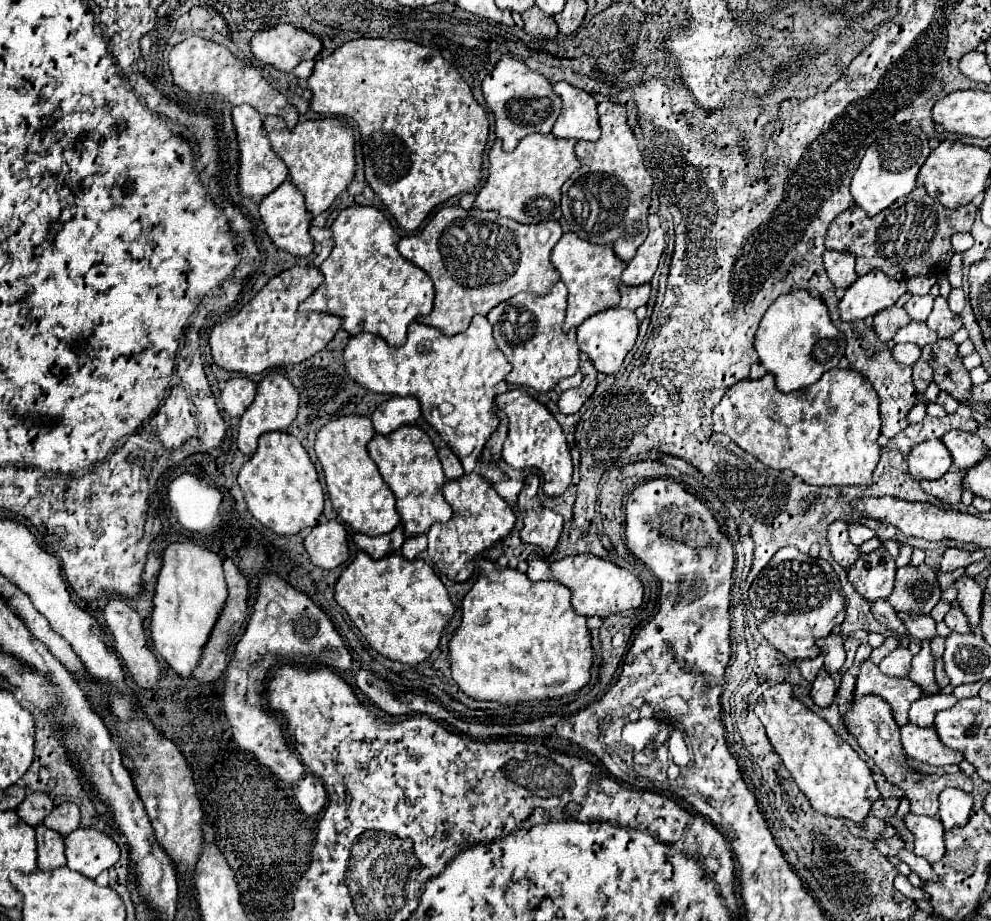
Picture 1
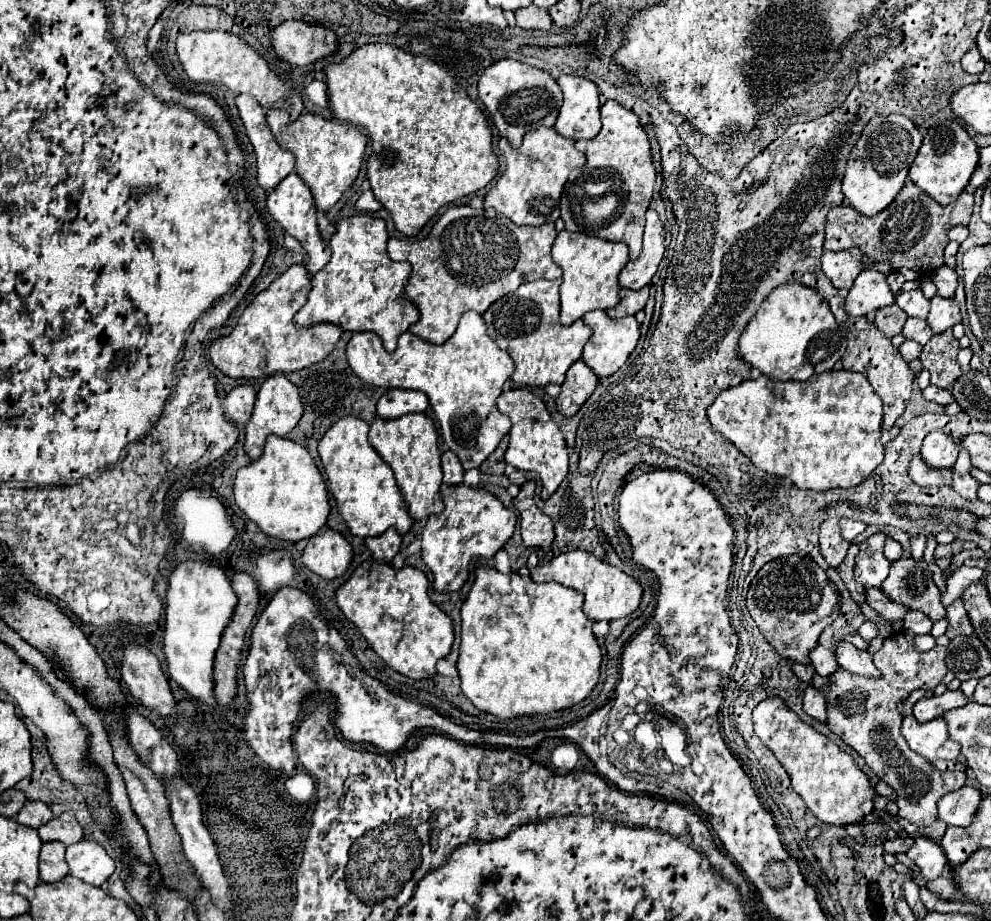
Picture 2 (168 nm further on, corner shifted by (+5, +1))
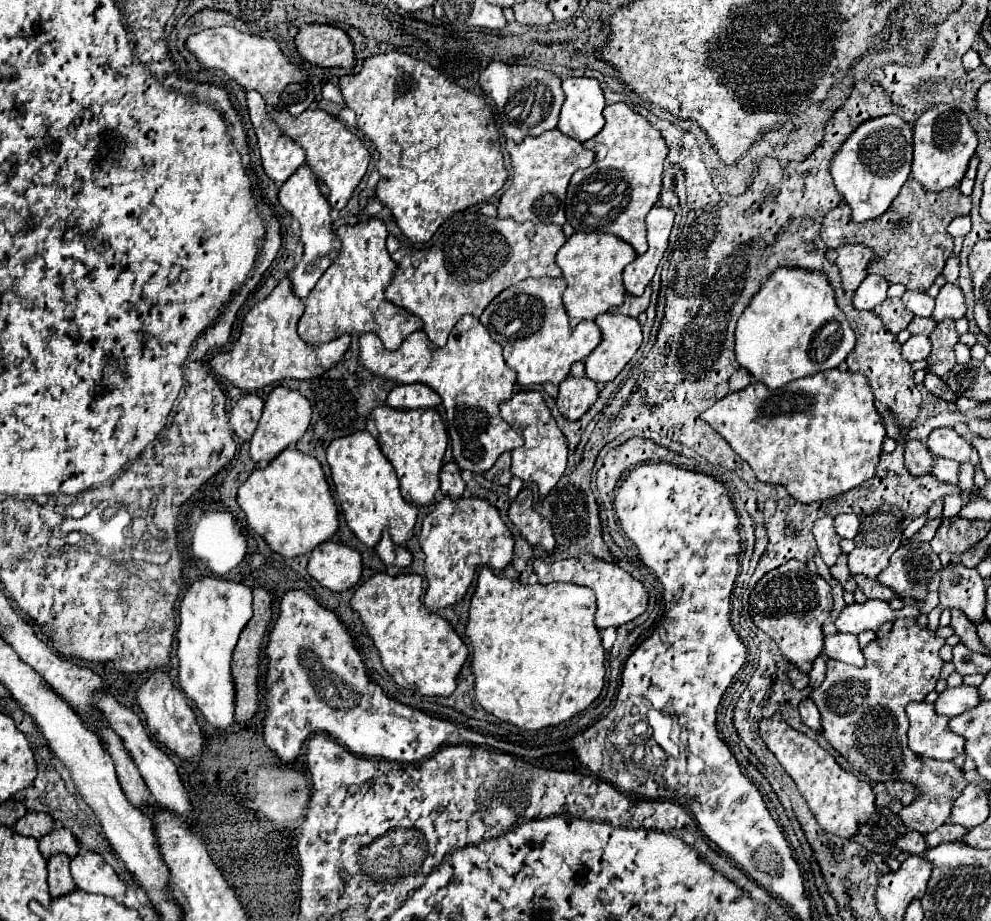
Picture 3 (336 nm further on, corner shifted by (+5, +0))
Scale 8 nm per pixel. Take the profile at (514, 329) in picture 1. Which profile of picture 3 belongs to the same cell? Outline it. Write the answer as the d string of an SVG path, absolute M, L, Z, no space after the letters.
M562 277L526 279L496 295L480 315L490 337L504 347L504 359L518 373L520 385L546 381L560 385L568 377L572 363L586 359L600 345L602 333L594 321L582 321L580 327L570 329L562 303L564 289L566 281Z

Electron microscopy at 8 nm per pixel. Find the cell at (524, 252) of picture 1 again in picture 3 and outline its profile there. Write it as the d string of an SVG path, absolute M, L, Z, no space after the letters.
M464 213L456 219L450 219L438 239L430 245L430 249L414 249L414 253L400 245L400 241L394 235L388 235L386 247L392 255L392 259L398 263L392 283L386 287L384 295L388 301L392 301L398 307L404 307L406 311L414 313L424 321L422 331L430 337L430 341L438 347L446 345L446 339L452 331L452 327L458 323L458 319L466 313L480 317L486 305L508 285L524 281L528 277L560 277L560 267L554 263L554 257L558 249L566 243L566 237L562 233L560 225L534 225L530 221L518 225L514 219L498 219L498 217L486 217L480 213Z

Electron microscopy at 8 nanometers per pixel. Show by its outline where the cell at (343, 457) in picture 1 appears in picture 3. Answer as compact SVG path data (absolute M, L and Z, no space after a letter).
M358 431L340 439L334 439L326 451L328 465L332 469L332 481L336 495L340 499L344 519L352 533L368 547L374 547L384 527L390 527L392 541L404 545L412 537L412 529L417 522L418 507L406 503L398 489L396 471L390 461L382 455L376 439L368 431Z

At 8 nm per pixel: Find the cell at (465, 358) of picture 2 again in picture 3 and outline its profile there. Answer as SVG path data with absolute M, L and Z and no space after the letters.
M464 315L448 335L448 343L438 349L430 343L424 331L414 331L394 351L386 351L380 337L374 333L360 335L360 363L378 377L394 379L396 383L430 385L444 403L446 429L454 459L460 469L486 473L504 451L522 445L522 437L512 431L500 417L498 405L514 393L516 375L502 357L502 347L492 341L486 327L472 315Z

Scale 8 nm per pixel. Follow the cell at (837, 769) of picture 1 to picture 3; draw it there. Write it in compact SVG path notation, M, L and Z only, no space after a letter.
M774 715L768 721L760 723L760 737L766 747L776 755L782 769L792 777L798 785L798 791L806 799L810 811L814 813L818 825L842 839L850 839L858 833L862 823L874 823L880 816L874 807L874 793L866 781L860 781L852 773L842 771L842 767L828 755L818 743L808 739L806 735L788 727L780 715Z

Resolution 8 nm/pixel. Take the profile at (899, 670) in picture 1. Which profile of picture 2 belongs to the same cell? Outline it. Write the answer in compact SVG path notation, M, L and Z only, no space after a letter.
M904 630L884 640L882 648L874 654L874 664L880 670L880 678L850 676L846 670L832 674L832 684L824 690L828 700L828 728L850 744L870 766L870 770L890 784L898 794L898 816L914 822L916 826L928 826L936 820L936 802L942 794L958 790L966 782L964 772L938 772L928 760L912 752L900 734L902 714L896 710L898 700L908 698L910 692L922 688L932 690L946 676L944 664L946 648L934 646L928 652L916 652L912 646L914 634Z

